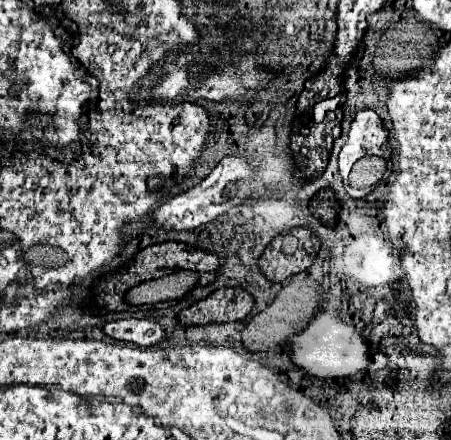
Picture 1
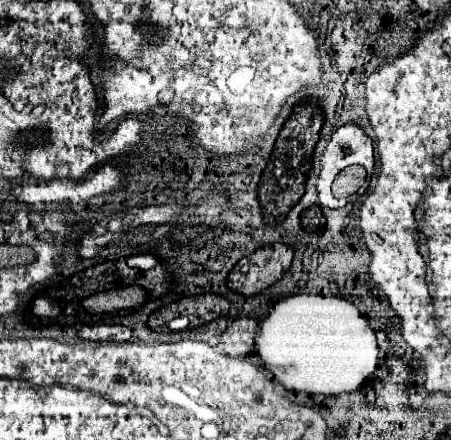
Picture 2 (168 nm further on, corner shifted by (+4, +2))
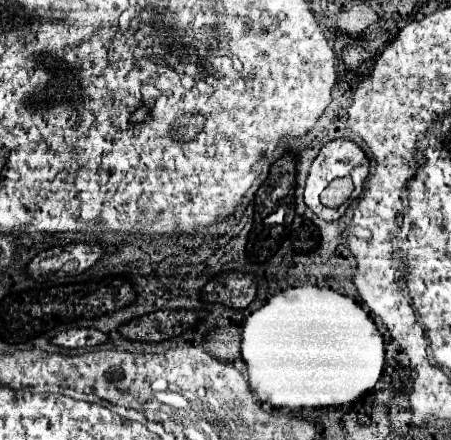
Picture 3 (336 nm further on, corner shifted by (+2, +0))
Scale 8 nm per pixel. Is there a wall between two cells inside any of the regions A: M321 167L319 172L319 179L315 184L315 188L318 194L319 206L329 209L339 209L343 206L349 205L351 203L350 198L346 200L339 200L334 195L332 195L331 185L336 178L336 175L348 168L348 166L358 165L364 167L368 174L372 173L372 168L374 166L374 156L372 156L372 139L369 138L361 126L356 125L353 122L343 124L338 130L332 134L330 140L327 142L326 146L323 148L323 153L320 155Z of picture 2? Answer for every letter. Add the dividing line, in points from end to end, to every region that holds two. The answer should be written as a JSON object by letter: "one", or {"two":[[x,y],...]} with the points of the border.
{"A":"one"}

